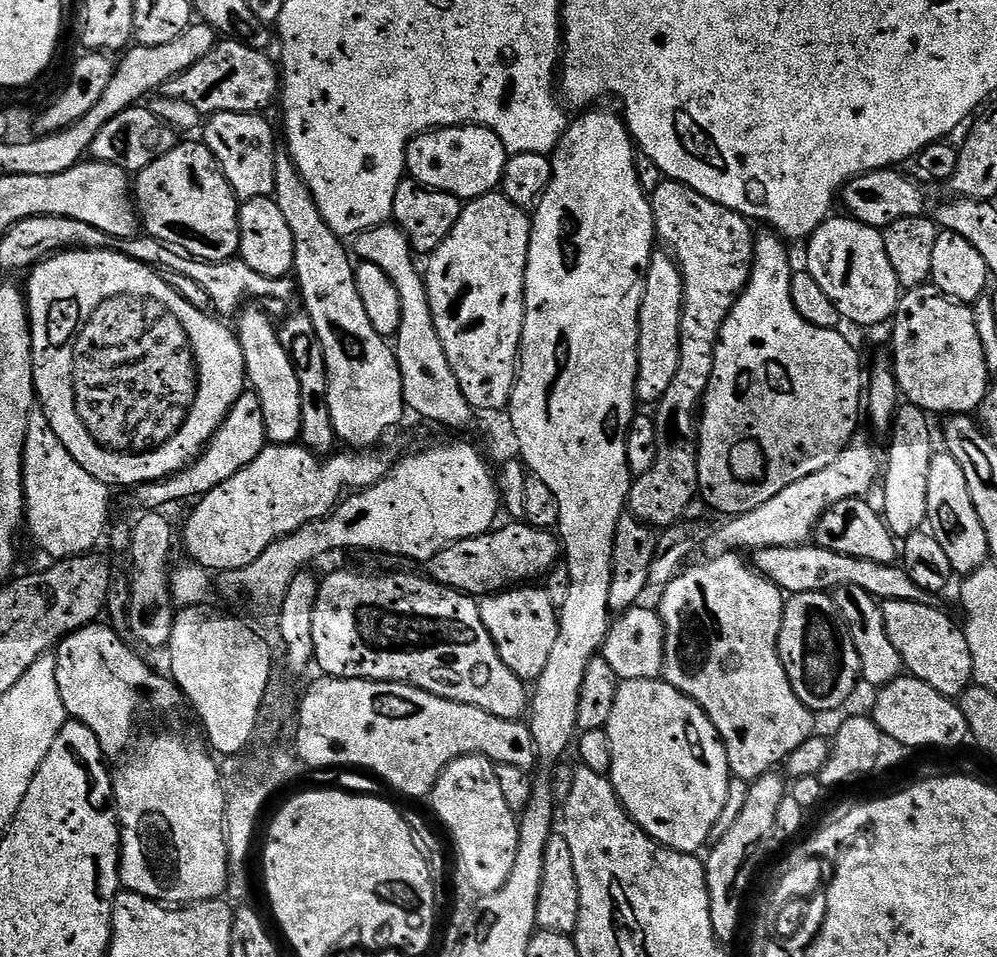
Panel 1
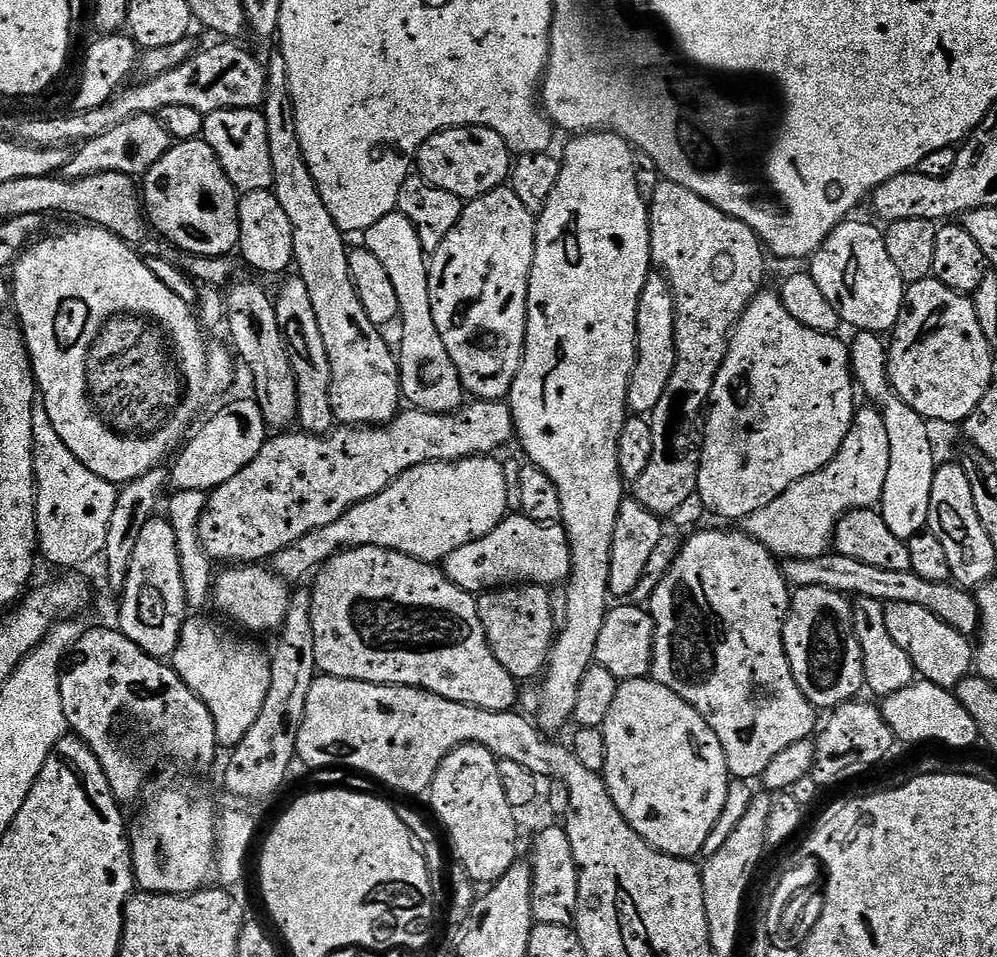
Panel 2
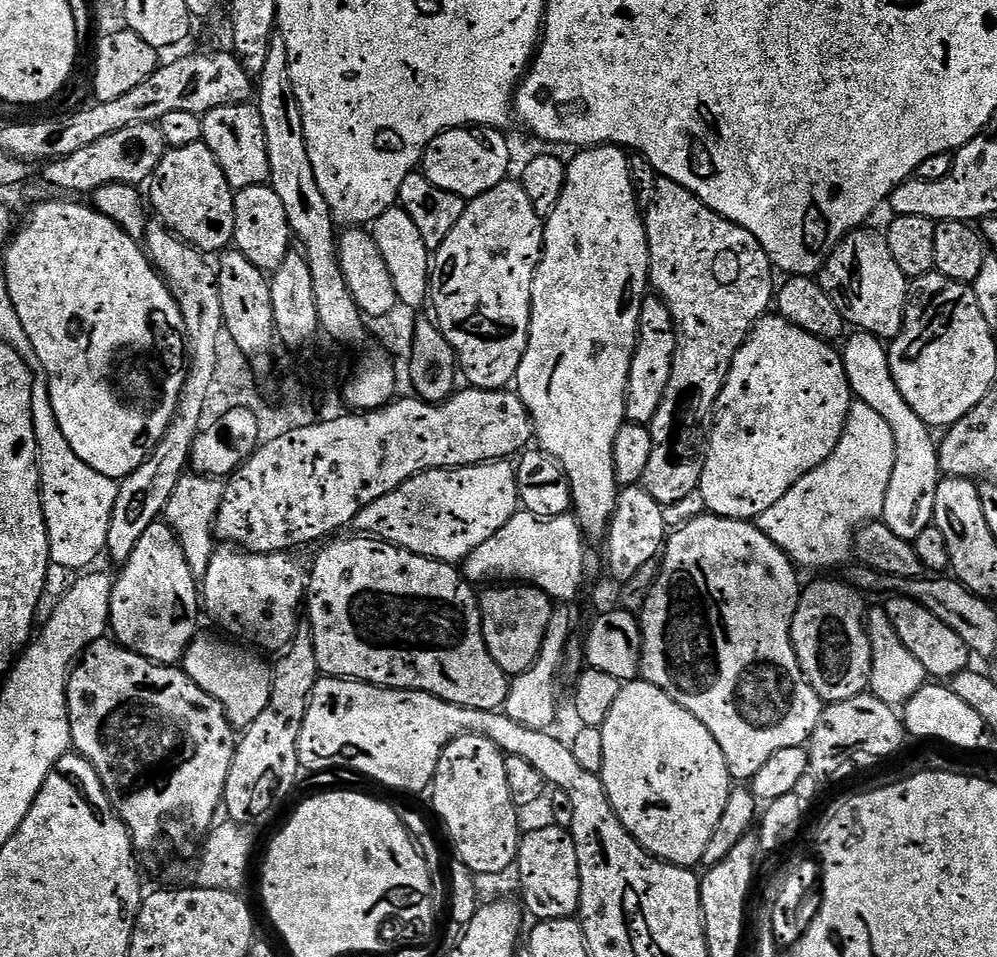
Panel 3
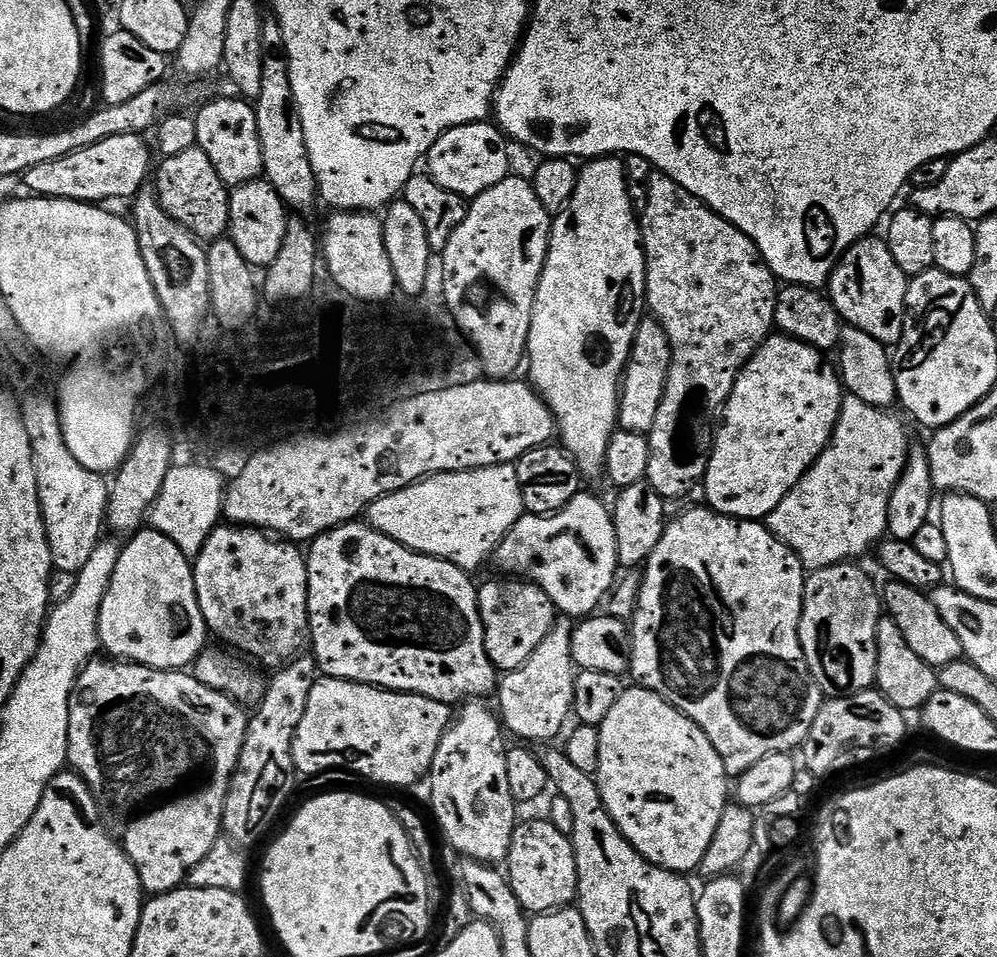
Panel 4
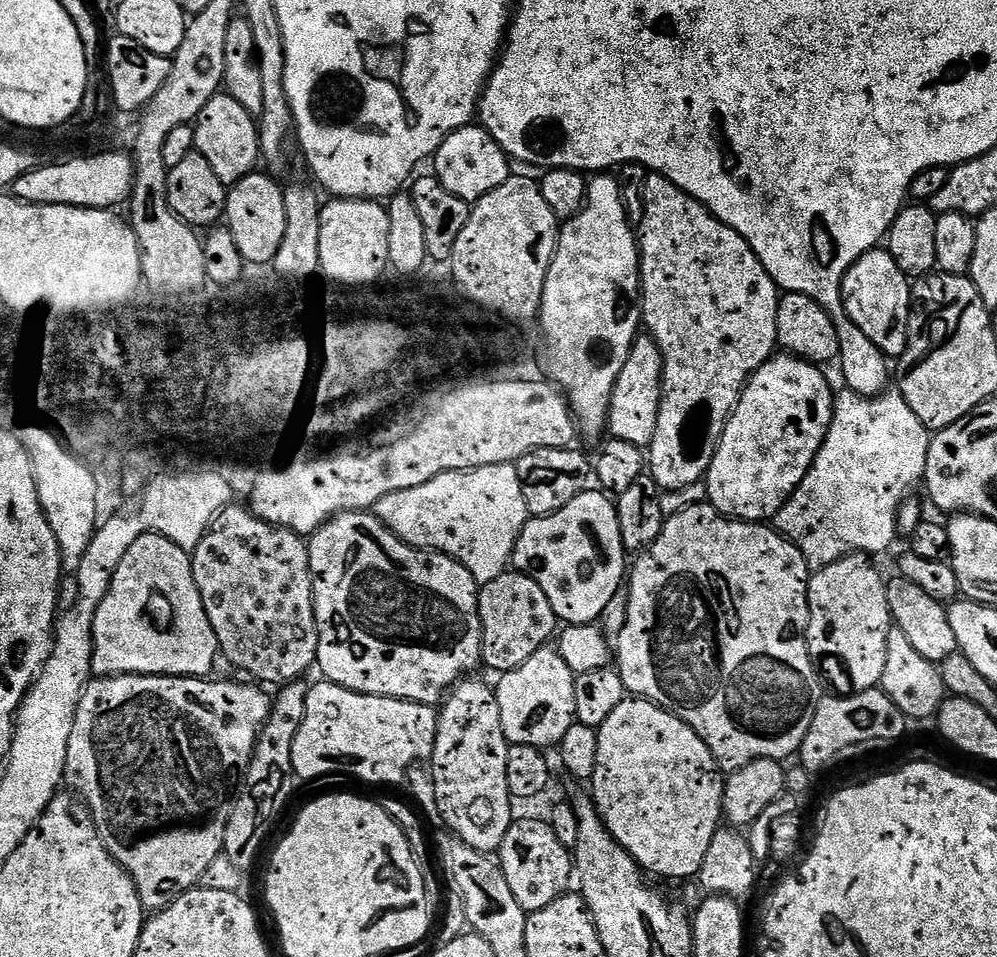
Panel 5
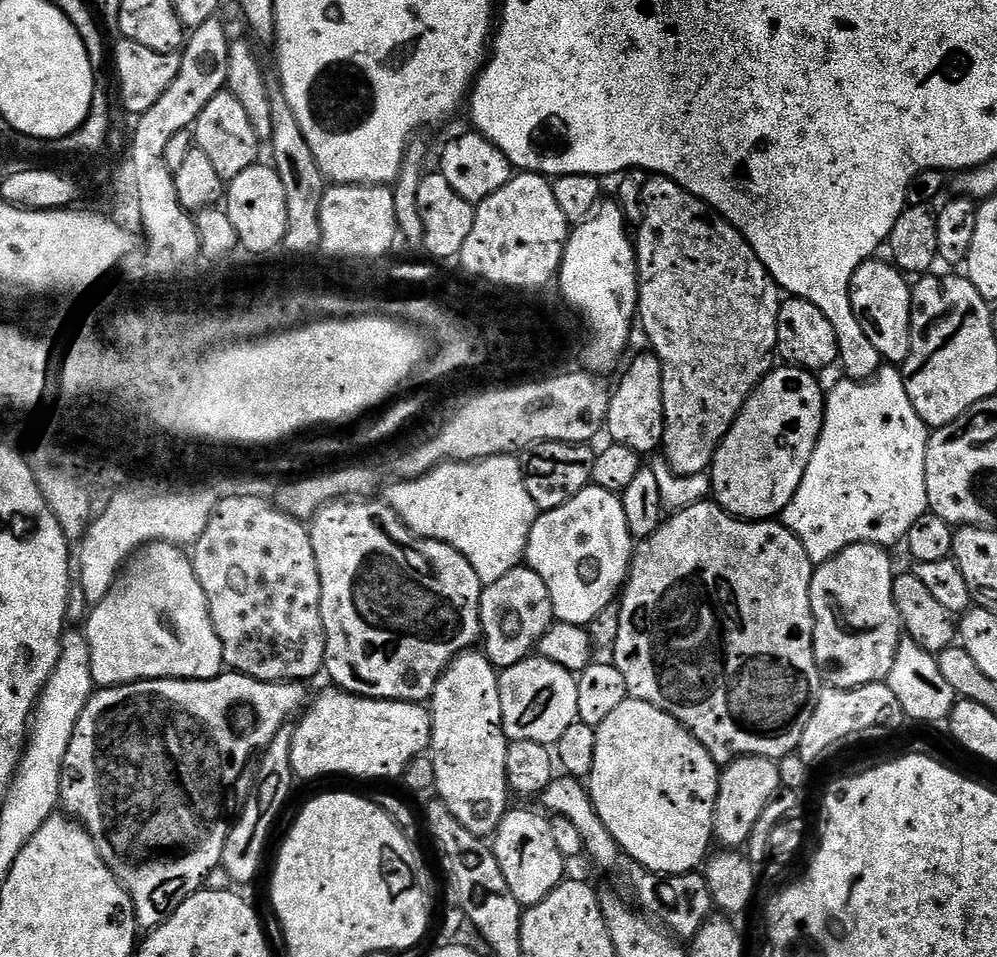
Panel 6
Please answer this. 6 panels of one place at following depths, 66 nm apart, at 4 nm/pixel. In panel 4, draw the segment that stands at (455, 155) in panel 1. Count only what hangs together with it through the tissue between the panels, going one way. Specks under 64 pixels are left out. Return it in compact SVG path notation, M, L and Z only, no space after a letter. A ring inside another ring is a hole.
M495 123L454 126L443 132L438 142L434 142L434 146L429 150L426 172L434 182L438 182L438 186L465 198L474 198L490 190L490 186L498 186L498 182L510 175L508 147L509 141Z

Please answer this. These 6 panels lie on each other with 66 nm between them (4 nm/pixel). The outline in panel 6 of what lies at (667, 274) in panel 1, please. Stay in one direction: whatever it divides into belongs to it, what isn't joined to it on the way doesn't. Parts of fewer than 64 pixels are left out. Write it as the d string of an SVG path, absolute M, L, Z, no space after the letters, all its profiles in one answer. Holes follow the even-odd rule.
M654 354L648 356L636 356L632 360L632 365L628 369L623 369L624 377L620 380L620 385L608 397L608 418L606 421L606 436L614 444L628 446L630 450L647 454L661 447L664 442L664 403L662 402L662 366L660 359Z

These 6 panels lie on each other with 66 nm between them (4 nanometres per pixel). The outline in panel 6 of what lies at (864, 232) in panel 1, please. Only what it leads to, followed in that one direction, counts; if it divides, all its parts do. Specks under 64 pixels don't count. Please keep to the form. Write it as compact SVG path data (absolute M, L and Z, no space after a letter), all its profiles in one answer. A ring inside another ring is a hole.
M873 258L867 260L853 274L848 289L850 302L866 338L874 342L881 357L889 365L903 365L904 359L912 353L912 289L905 273L887 259Z

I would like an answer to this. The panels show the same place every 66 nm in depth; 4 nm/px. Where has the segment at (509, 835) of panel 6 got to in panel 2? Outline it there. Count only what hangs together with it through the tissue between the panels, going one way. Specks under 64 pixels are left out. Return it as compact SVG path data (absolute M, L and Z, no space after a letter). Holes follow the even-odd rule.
M544 828L532 840L532 918L537 924L569 926L575 921L578 906L580 871L570 850L570 838L561 828Z

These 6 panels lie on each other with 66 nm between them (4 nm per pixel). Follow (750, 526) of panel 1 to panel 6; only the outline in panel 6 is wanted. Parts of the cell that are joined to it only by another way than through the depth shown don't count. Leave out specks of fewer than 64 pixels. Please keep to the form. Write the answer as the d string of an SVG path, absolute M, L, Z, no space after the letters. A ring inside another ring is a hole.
M884 366L881 367L880 371L876 373L875 376L872 376L868 380L849 380L847 378L840 378L840 381L831 389L830 387L826 392L826 399L824 402L824 425L820 431L820 437L818 442L814 446L814 454L810 458L810 466L806 466L806 474L802 478L802 482L798 486L798 490L794 494L794 498L788 503L782 513L782 523L788 527L789 530L798 538L798 542L802 542L802 546L806 550L806 554L812 559L813 565L819 566L825 564L830 558L834 558L842 550L846 550L850 546L855 544L876 544L879 548L891 549L892 544L896 544L905 539L910 530L910 526L914 526L914 522L918 522L918 518L922 518L924 513L929 511L928 507L928 495L926 494L926 450L928 449L928 437L930 435L930 429L927 424L922 422L922 418L918 418L918 410L914 410L914 402L910 402L910 394L906 394L906 386L904 385L904 373L899 367L896 366Z

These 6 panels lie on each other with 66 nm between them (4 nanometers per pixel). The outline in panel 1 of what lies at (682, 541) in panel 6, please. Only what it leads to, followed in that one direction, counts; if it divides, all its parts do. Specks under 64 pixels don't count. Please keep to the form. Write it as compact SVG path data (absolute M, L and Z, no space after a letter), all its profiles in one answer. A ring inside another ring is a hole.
M734 552L713 560L701 559L700 564L689 563L659 593L658 611L660 621L664 623L664 670L662 679L682 694L689 696L708 715L710 722L716 728L717 734L720 735L720 741L724 743L729 773L735 779L751 782L757 780L759 776L769 775L775 769L772 768L775 764L783 765L791 752L798 750L798 746L802 746L802 742L806 742L814 735L814 728L812 728L814 714L801 702L798 694L794 694L794 686L790 686L790 678L786 674L784 663L780 657L780 631L782 630L782 618L784 617L785 593L781 592L778 585L769 576L764 576L759 569L749 561L747 564L743 558L745 557L740 552Z

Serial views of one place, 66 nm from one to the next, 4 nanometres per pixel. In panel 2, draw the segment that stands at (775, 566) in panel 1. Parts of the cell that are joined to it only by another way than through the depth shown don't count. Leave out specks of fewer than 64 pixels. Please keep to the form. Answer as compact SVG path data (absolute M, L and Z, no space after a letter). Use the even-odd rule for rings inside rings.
M825 554L809 560L784 560L782 567L784 577L793 589L822 586L849 598L861 596L879 600L883 605L890 602L914 602L914 606L926 606L930 614L938 614L942 622L954 626L954 630L966 637L971 637L980 627L980 607L976 605L975 595L952 582L926 582L926 578L918 578L918 574L912 571L878 570L878 566L866 566L866 562L857 562L854 558L839 554Z

